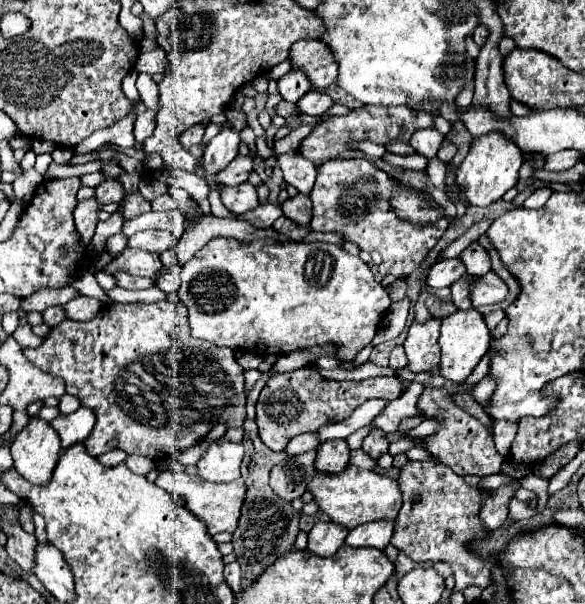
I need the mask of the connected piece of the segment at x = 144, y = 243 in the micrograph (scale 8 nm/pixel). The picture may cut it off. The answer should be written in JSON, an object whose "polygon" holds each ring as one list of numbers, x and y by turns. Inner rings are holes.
{"polygon":[[144,230,128,238,128,246,148,250,148,252,164,252,168,248,174,248,176,240,166,230]]}

